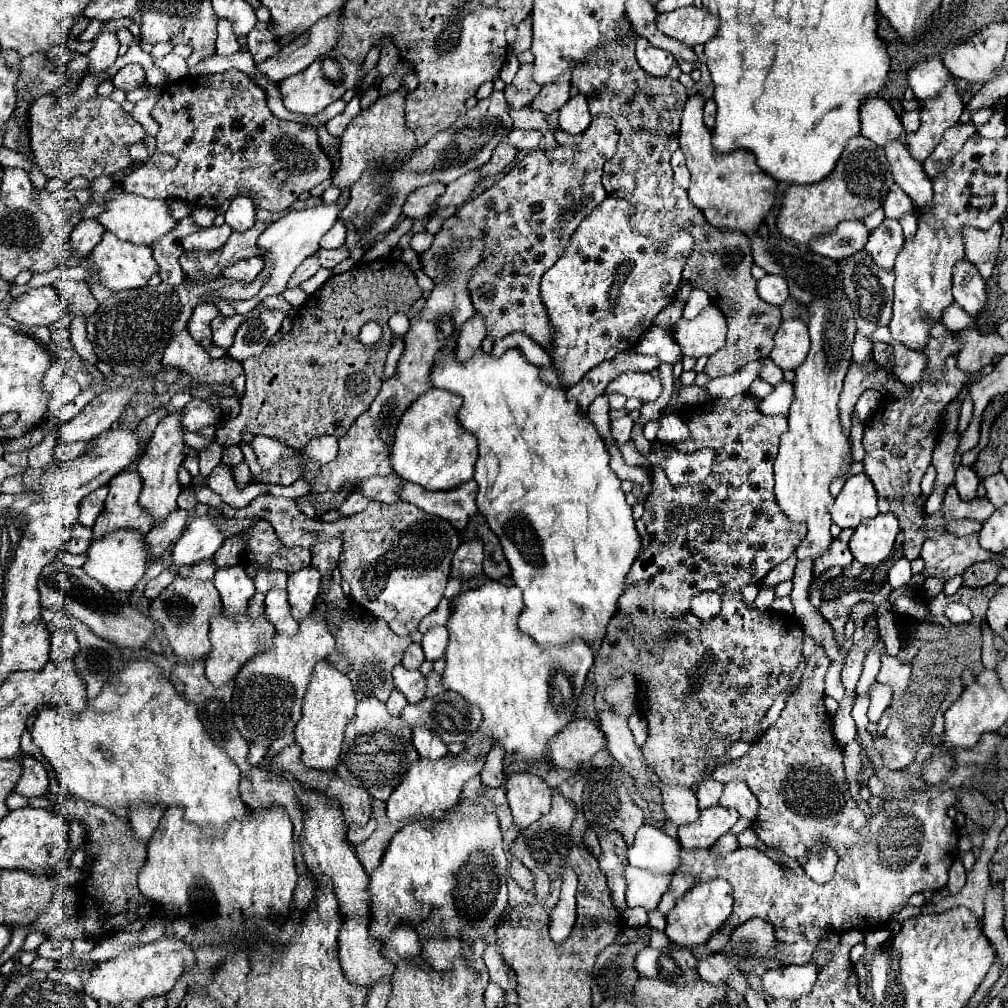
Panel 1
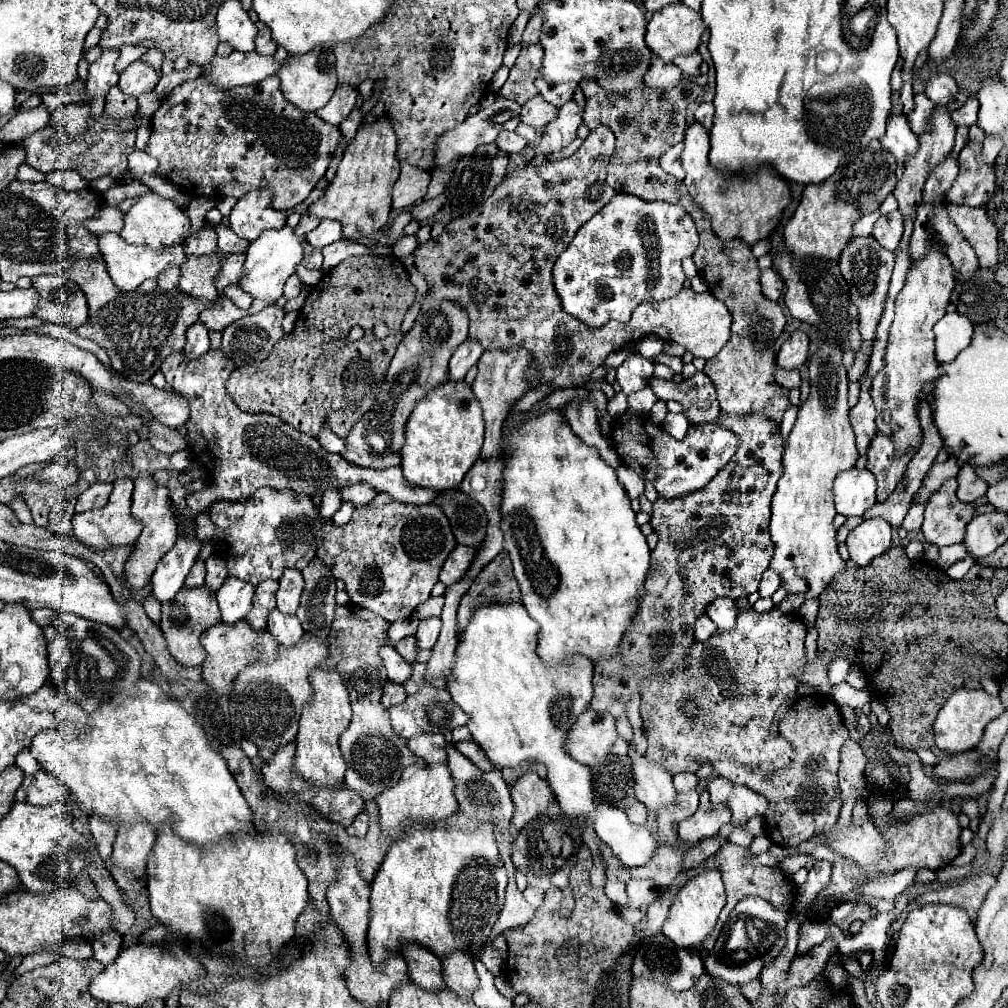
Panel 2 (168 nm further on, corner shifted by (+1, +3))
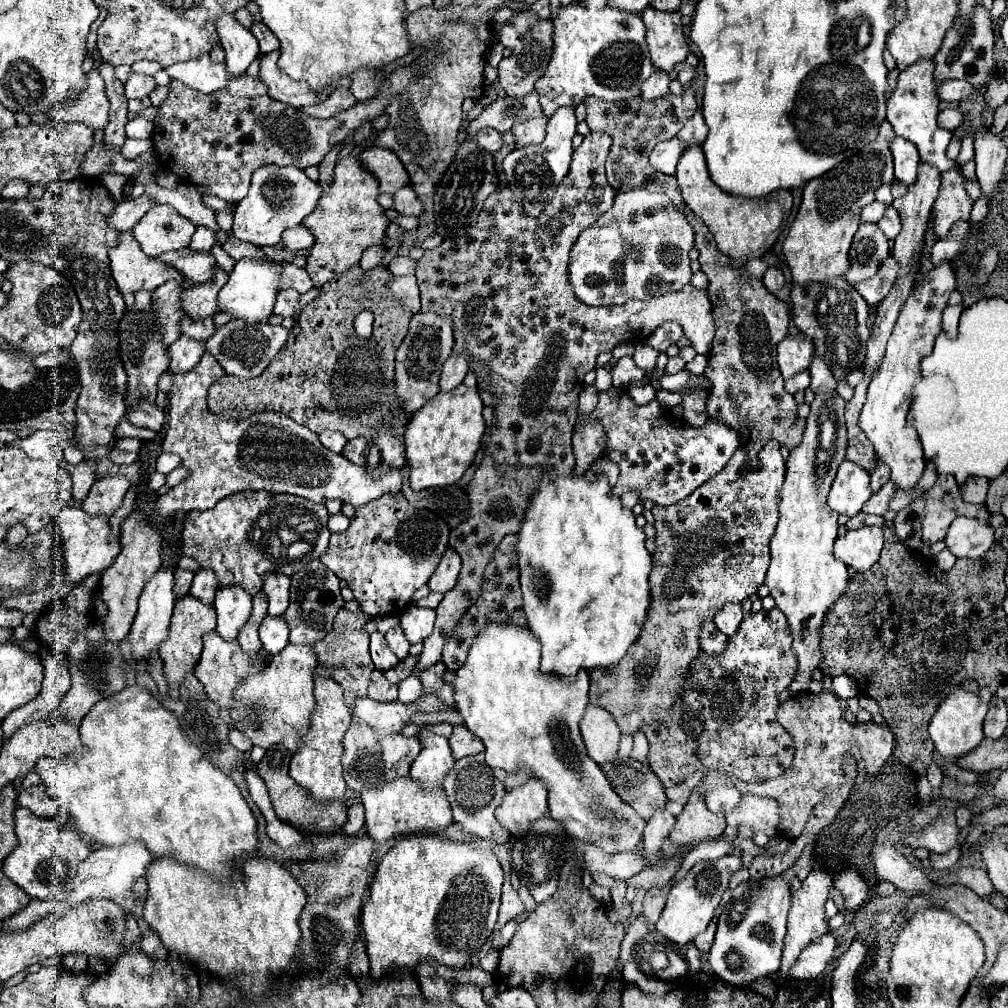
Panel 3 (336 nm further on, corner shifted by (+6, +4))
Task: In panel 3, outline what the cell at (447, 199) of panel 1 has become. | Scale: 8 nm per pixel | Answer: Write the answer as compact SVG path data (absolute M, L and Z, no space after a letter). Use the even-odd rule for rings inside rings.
M410 185L400 189L400 191L396 191L396 195L392 199L394 199L394 209L400 215L414 215L414 217L418 217L422 213L422 203L420 203L420 199L416 197L416 193L414 193L414 189Z

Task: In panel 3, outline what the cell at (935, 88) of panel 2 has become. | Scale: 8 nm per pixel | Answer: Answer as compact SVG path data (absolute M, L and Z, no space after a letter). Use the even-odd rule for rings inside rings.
M944 81L944 85L940 85L938 89L942 101L964 101L970 99L972 93L974 87L968 81Z

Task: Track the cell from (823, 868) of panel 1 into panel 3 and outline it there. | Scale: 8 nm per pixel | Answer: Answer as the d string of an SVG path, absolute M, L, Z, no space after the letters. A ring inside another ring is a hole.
M812 869L810 875L802 881L802 887L792 893L792 905L790 905L790 913L788 913L788 935L786 935L786 941L784 941L782 965L780 965L780 971L778 971L778 975L782 977L784 983L790 983L790 967L798 959L800 951L806 945L810 945L814 939L828 933L828 921L826 921L826 913L824 913L824 903L828 899L830 887L832 887L832 875L822 871L822 869Z

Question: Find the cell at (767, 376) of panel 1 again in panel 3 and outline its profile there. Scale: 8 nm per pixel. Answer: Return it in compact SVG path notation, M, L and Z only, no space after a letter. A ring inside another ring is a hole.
M802 371L802 373L798 373L796 377L792 377L792 379L786 381L786 389L788 389L788 393L806 391L808 385L810 385L810 371Z

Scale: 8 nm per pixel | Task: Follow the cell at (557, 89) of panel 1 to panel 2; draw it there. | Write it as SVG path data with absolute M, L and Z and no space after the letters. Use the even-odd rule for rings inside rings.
M537 94L535 98L527 100L521 108L521 122L531 124L533 128L545 128L555 116L557 116L559 108L549 104L547 100L541 98L541 94Z

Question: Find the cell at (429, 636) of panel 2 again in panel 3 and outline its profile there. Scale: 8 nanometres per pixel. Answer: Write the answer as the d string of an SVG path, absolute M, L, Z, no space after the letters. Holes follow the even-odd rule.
M410 607L402 613L400 625L410 643L418 643L424 637L428 637L434 629L436 611L434 609L422 609L422 607Z

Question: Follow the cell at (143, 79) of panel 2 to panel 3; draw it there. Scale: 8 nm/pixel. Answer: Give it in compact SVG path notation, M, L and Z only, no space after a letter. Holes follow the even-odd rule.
M132 73L130 79L128 79L126 85L124 85L124 91L126 91L126 97L128 97L128 99L144 99L144 97L148 97L154 89L156 89L154 77L140 75L140 73Z

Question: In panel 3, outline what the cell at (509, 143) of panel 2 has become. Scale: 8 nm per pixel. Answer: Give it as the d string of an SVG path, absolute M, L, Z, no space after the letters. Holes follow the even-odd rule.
M480 129L480 131L474 135L474 141L478 143L480 149L490 151L490 153L498 151L498 149L504 145L502 135L500 135L496 129Z

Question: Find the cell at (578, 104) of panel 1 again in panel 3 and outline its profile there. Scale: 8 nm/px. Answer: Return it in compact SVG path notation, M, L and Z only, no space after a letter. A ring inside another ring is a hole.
M558 109L548 125L546 125L546 137L542 143L538 145L530 145L526 149L514 149L506 155L506 159L502 161L506 179L508 179L508 187L512 189L514 197L518 203L522 203L522 209L526 215L532 217L540 217L544 205L548 203L550 197L546 197L546 189L550 187L558 187L564 179L564 175L570 169L570 155L572 155L572 137L576 133L576 117L574 117L574 109Z

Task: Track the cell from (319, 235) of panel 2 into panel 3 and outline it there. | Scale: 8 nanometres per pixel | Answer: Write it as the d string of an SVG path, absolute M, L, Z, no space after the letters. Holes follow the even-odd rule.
M296 225L292 229L286 229L282 233L282 245L286 251L298 251L298 249L310 249L312 247L312 233L304 225Z

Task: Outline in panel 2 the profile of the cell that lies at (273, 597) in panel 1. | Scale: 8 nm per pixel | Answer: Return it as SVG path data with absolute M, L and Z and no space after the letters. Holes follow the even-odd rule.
M277 608L269 612L267 630L283 646L293 646L293 642L297 642L301 638L301 634L303 634L299 618L297 616L289 616L289 614L281 614Z

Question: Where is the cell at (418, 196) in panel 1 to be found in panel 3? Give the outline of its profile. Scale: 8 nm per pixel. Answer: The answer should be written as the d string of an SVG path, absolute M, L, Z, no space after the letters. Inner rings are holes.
M368 147L362 153L358 153L364 169L374 173L374 177L380 183L382 193L396 193L396 189L406 187L408 173L402 165L402 161L392 153L390 149L380 149L380 147Z

